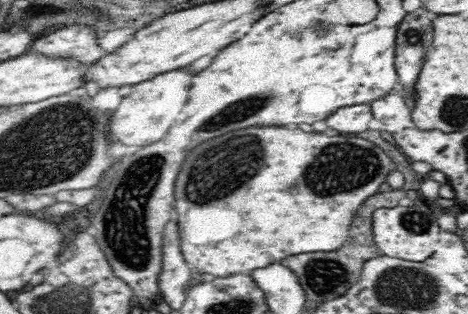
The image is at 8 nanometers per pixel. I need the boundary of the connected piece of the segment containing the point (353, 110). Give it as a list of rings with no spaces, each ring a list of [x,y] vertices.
[[[370,103],[341,107],[327,117],[328,125],[342,133],[360,133],[366,131],[373,115]]]

